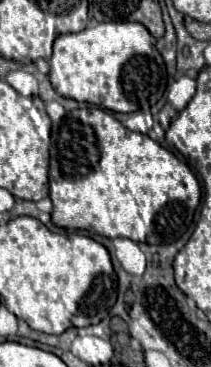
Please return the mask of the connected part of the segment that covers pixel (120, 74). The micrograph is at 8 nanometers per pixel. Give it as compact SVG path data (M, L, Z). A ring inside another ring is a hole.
M100 22L82 32L62 34L54 40L50 58L50 82L60 96L104 106L112 112L148 112L166 92L166 66L156 50L156 38L138 22Z

